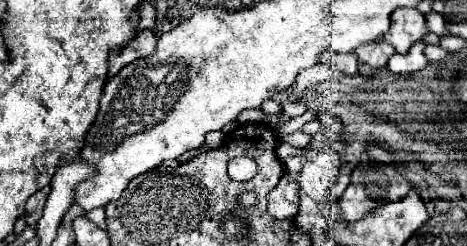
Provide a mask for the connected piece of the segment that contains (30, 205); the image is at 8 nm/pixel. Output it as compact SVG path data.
M42 187L40 191L36 191L36 195L32 195L26 201L26 223L28 225L36 225L36 221L40 219L48 193L50 193L50 187Z

